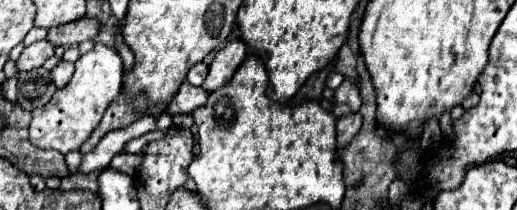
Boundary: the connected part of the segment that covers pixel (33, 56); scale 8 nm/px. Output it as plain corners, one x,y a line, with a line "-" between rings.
47,39
37,41
37,43
29,45
29,47
25,47
25,51
21,53
21,57
17,59
19,71
27,71
27,69
33,69
33,67
41,67
53,55
53,51
55,51
55,47

